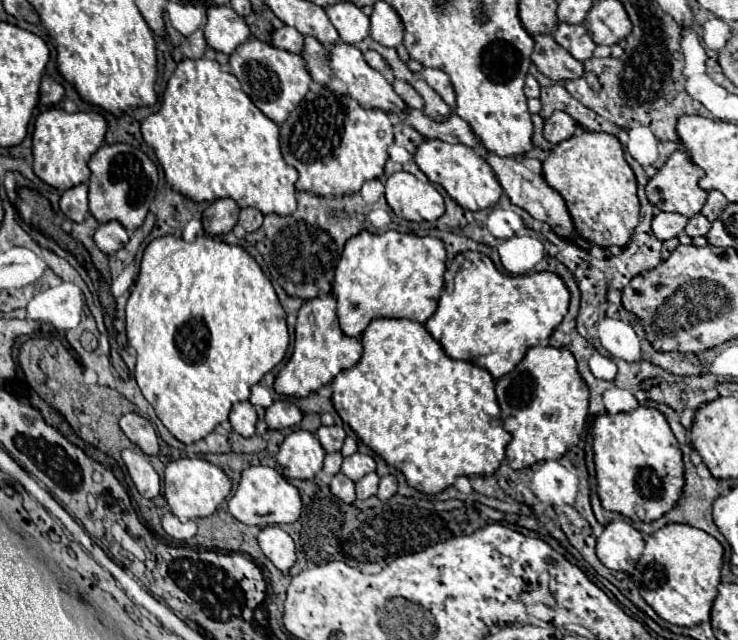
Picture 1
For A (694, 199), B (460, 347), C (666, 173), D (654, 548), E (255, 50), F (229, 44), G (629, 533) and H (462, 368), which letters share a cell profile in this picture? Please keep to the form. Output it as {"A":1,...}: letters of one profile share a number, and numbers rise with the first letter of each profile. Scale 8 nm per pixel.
{"A":1,"B":2,"C":1,"D":3,"E":4,"F":5,"G":6,"H":7}

